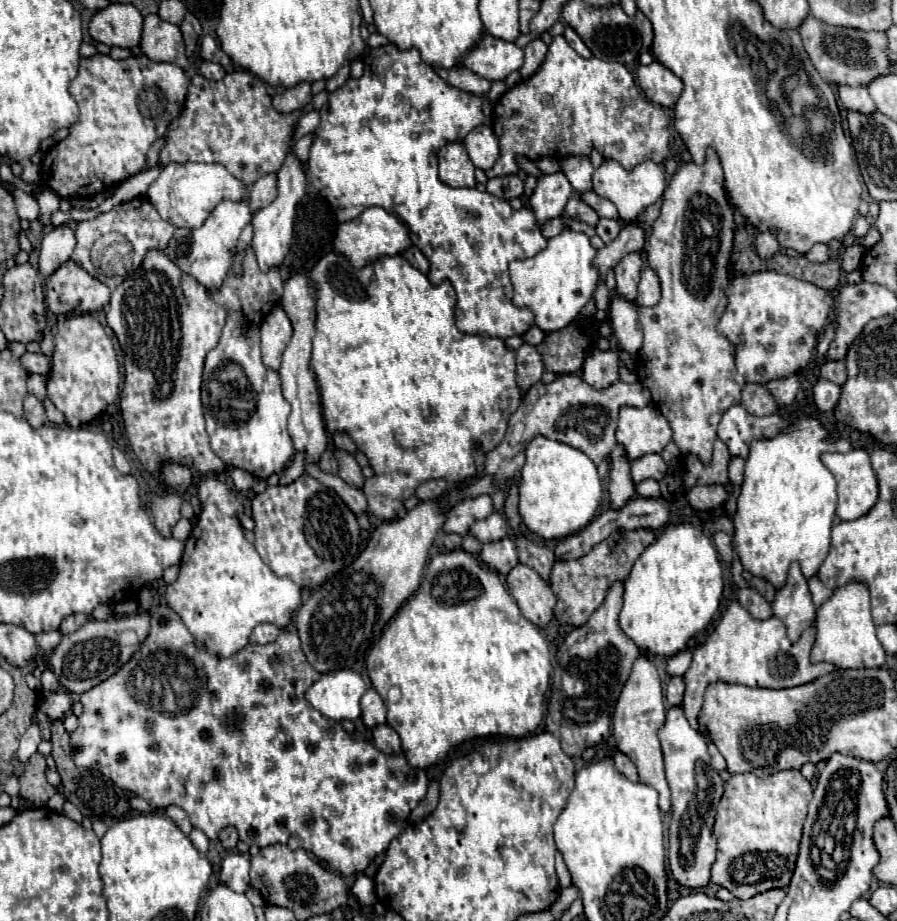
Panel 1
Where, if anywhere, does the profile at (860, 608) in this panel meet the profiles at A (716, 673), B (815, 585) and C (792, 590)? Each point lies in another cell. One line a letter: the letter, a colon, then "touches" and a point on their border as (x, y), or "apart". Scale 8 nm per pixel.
A: touches (811, 649)
B: touches (828, 598)
C: touches (815, 617)

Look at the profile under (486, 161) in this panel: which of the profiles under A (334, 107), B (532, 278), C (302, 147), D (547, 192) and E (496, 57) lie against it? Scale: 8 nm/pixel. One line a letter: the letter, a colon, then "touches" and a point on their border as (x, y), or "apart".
A: touches (473, 129)
B: apart
C: apart
D: apart
E: apart

